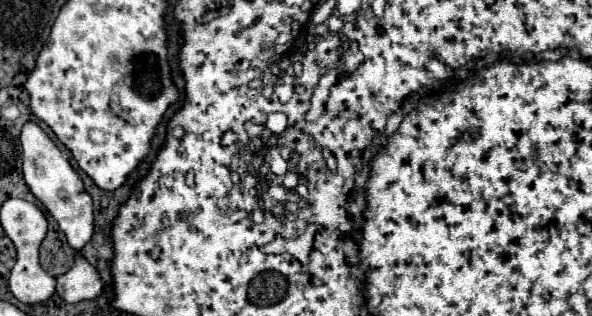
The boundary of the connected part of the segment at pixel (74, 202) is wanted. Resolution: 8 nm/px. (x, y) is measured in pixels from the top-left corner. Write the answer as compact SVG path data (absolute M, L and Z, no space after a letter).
M25 123L21 131L23 145L23 179L31 193L45 205L45 209L59 223L71 247L81 249L93 235L93 199L85 191L81 177L71 163L61 155L57 145L35 123Z

